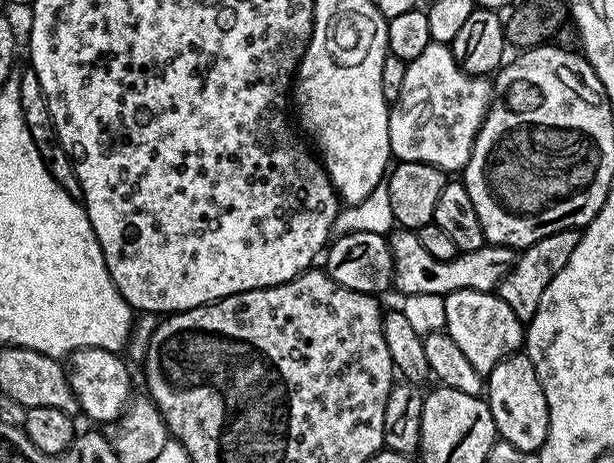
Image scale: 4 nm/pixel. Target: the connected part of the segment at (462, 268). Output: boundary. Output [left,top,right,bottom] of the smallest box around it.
[390,229,518,296]

